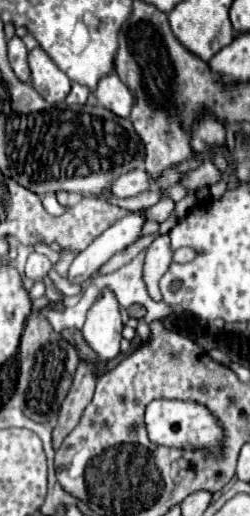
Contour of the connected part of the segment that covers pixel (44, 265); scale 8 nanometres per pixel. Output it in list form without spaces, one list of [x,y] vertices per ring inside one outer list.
[[[33,252],[33,254],[27,258],[25,276],[31,278],[33,282],[39,282],[39,280],[47,278],[47,272],[49,272],[49,270],[51,270],[51,262],[49,262],[47,256]]]

